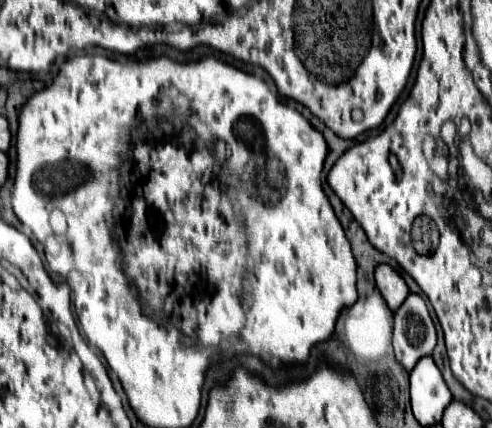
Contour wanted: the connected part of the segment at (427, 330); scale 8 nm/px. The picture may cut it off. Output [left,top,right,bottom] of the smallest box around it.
[392,293,436,371]

